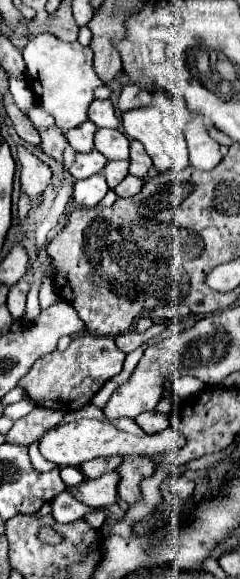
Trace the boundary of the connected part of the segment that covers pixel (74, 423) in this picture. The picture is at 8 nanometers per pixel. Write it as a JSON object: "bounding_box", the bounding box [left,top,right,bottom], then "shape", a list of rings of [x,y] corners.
{"bounding_box":[39,403,185,466],"shape":[[[89,403],[79,410],[67,412],[63,422],[57,428],[51,428],[45,432],[45,436],[39,442],[39,450],[45,456],[45,460],[57,464],[57,466],[79,466],[85,460],[99,458],[99,456],[123,456],[123,454],[141,454],[141,456],[153,456],[159,452],[169,452],[175,448],[181,448],[185,444],[185,438],[173,430],[163,430],[159,434],[145,434],[135,420],[131,418],[117,418],[109,420],[103,410]]]}

